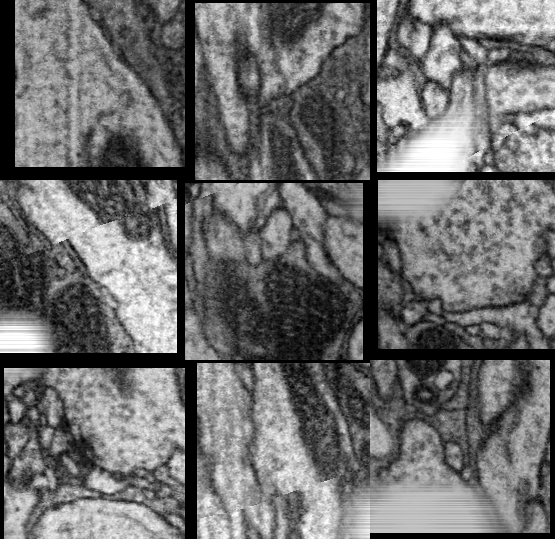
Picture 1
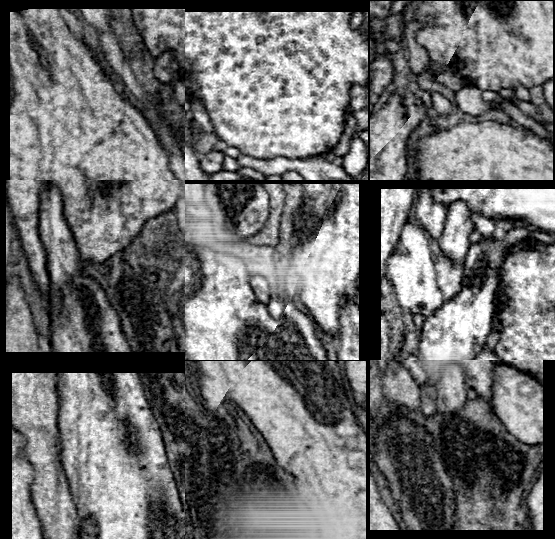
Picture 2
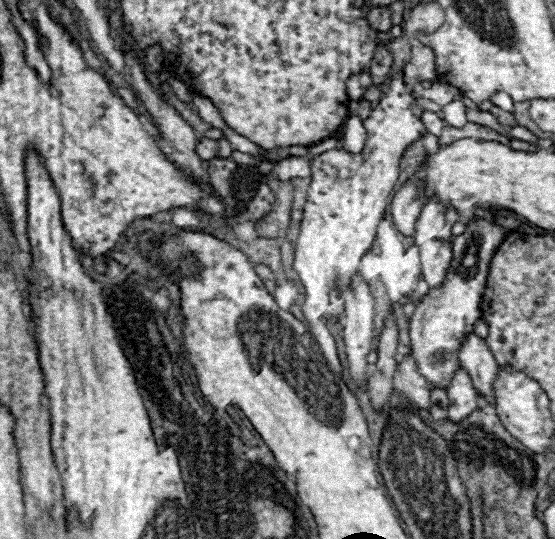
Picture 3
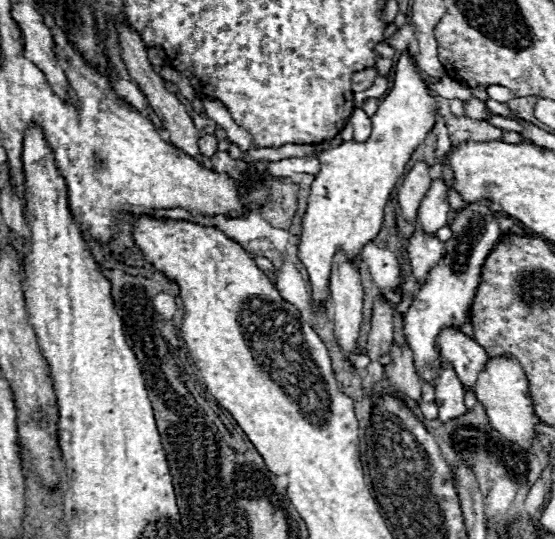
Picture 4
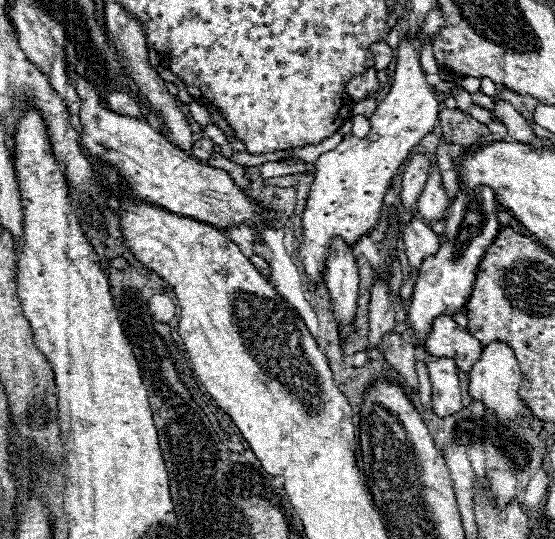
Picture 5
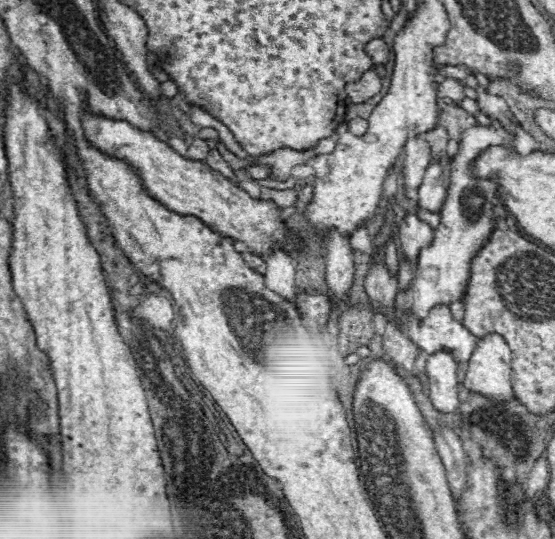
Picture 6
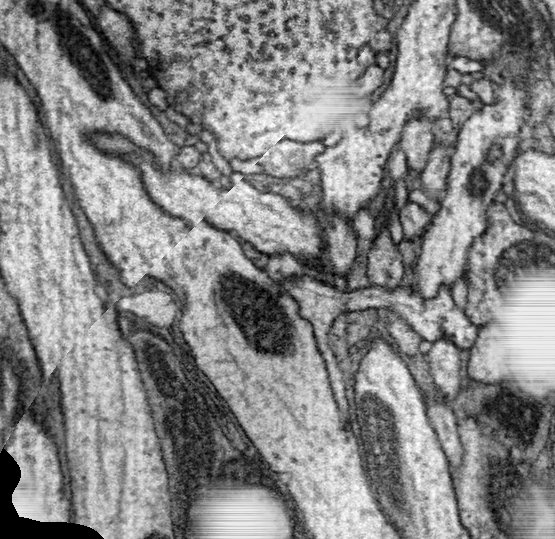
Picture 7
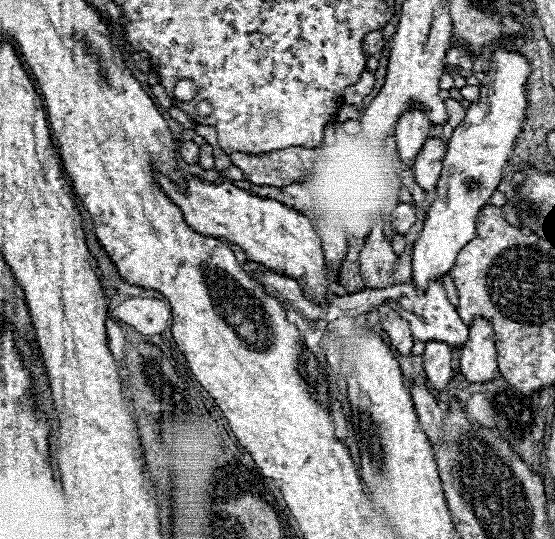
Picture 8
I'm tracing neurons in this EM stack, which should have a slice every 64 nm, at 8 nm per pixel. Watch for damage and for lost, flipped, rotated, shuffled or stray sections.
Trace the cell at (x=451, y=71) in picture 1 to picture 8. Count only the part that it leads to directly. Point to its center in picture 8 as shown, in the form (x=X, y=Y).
(x=429, y=166)

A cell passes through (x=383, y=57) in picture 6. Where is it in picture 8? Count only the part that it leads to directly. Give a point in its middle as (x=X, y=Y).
(x=373, y=44)

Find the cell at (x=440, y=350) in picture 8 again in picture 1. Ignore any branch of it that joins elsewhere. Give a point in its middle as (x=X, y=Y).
(x=277, y=235)

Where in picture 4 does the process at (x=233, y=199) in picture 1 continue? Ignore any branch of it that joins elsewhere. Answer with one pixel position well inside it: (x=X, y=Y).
(x=443, y=303)

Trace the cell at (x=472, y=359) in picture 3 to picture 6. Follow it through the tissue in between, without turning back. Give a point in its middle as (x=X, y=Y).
(x=439, y=332)

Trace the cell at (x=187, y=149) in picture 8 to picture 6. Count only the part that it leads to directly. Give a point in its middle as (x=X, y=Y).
(x=199, y=150)

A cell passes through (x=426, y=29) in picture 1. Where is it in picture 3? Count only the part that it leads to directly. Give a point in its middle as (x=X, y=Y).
(x=406, y=206)

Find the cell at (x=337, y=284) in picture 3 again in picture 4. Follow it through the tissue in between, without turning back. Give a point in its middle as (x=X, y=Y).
(x=346, y=206)

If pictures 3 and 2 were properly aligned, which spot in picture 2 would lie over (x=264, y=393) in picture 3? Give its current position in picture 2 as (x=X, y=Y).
(x=259, y=390)

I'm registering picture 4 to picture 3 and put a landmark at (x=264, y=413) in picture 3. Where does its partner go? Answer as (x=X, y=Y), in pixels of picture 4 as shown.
(x=257, y=418)

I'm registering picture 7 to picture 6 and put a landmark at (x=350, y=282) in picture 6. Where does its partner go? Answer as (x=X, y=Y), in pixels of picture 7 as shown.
(x=355, y=275)

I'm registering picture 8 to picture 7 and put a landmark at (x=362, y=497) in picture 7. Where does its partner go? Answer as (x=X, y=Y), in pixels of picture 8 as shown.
(x=357, y=504)

